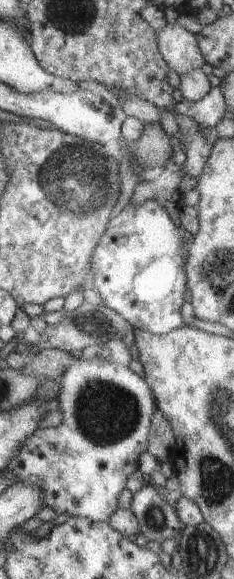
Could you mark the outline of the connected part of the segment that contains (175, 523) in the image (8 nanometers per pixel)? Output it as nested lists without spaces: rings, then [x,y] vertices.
[[[147,484],[135,492],[130,507],[139,522],[140,533],[149,542],[157,541],[159,544],[167,539],[177,540],[184,527],[176,507],[167,504],[161,497],[159,487]]]

